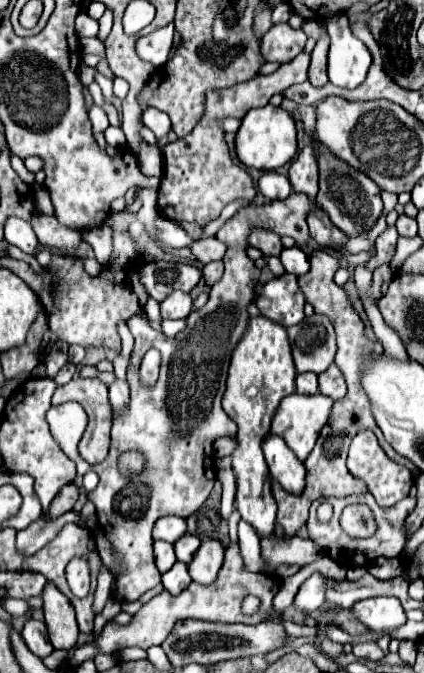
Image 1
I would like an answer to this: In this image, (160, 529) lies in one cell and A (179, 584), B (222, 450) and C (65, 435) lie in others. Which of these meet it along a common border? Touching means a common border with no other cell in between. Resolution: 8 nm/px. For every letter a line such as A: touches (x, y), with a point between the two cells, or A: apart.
A: apart
B: apart
C: touches (160, 517)

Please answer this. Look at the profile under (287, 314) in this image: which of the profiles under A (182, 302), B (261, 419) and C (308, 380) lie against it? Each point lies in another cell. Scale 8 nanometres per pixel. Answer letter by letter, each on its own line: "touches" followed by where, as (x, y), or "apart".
A: apart
B: touches (273, 321)
C: apart

